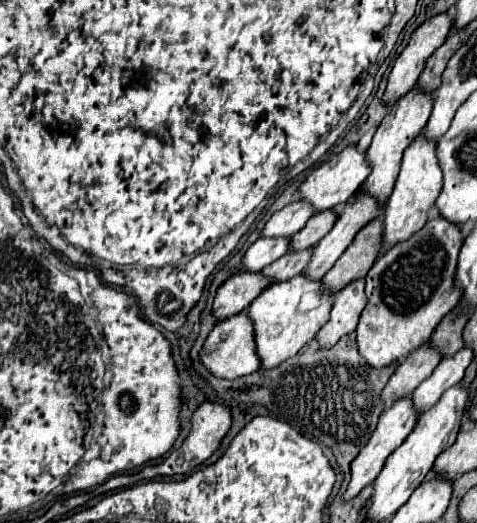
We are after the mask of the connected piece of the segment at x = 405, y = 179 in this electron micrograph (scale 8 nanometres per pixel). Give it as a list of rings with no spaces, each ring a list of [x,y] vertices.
[[[420,133],[404,151],[400,175],[396,179],[394,191],[386,201],[384,209],[384,249],[396,245],[398,241],[406,241],[412,233],[422,229],[428,219],[428,209],[434,205],[440,189],[442,189],[442,171],[436,163],[436,141],[430,141]]]

